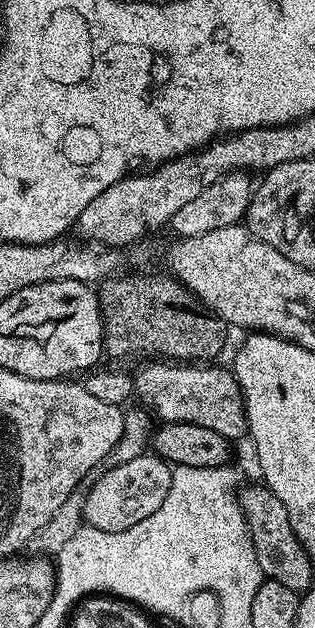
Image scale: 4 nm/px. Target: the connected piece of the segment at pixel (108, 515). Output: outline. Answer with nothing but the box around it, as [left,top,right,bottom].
[84,453,172,533]

